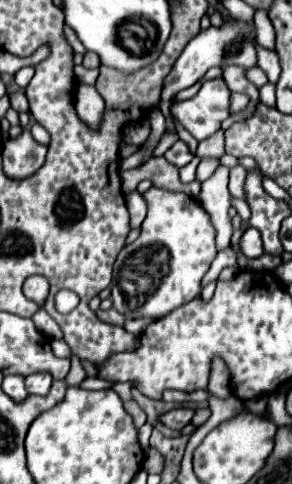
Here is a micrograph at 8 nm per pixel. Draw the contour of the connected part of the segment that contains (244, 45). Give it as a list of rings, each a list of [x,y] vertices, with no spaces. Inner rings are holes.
[[[234,22],[234,24],[222,24],[222,28],[208,28],[202,30],[192,42],[188,42],[188,46],[184,48],[184,52],[178,56],[178,60],[174,62],[172,70],[168,72],[168,78],[164,78],[164,86],[162,86],[162,94],[160,94],[160,102],[158,108],[162,110],[163,115],[166,117],[166,131],[176,132],[173,123],[170,106],[174,96],[184,90],[190,88],[192,84],[196,84],[204,72],[208,72],[208,68],[212,66],[222,66],[222,64],[238,64],[244,68],[252,68],[256,66],[256,48],[252,46],[252,38],[256,36],[254,26],[246,26],[244,22]]]

